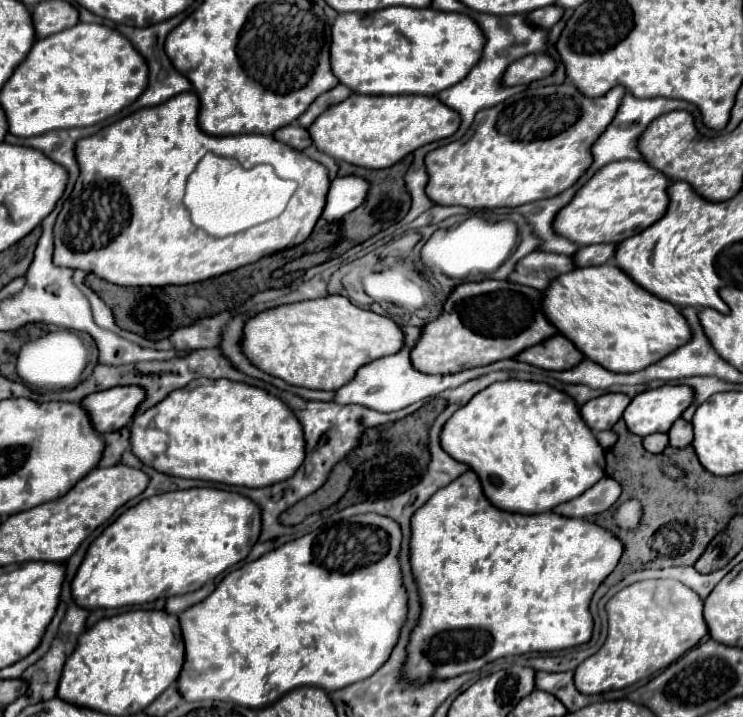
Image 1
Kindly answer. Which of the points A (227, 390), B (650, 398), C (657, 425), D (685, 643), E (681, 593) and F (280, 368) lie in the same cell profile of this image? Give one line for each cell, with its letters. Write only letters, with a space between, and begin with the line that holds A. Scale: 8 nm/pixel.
A
B C
D E
F

